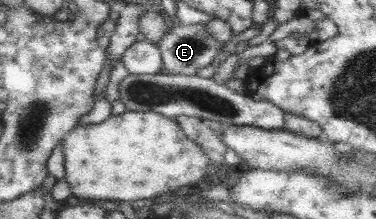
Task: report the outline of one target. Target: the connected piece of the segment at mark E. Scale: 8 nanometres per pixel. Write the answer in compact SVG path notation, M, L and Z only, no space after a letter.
M175 21L157 42L164 73L195 75L198 69L217 61L223 42L207 32L205 23Z

